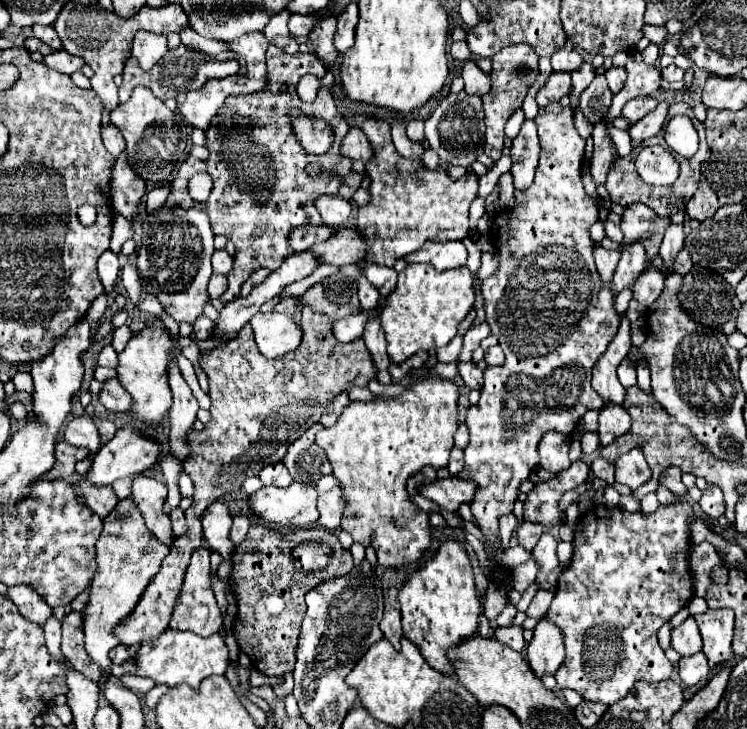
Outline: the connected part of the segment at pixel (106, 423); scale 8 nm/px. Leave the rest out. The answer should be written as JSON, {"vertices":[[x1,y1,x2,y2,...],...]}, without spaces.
{"vertices":[[94,416,94,424,98,426,98,432,100,432,102,444,106,444,106,442,116,434,116,426,114,426,112,420,106,420,106,418,98,418,98,416]]}

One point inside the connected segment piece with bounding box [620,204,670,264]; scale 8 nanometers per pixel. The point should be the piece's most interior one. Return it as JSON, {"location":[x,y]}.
{"location":[639,224]}

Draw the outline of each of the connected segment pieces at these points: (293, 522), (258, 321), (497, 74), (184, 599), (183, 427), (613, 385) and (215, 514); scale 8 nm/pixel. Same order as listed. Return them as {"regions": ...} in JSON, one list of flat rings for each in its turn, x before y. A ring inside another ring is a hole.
{"regions":[[[292,482,288,488,274,488,274,486,264,486,258,492,254,492,248,498,250,514,254,518,260,518,268,522,274,530,278,532,294,532,294,530,304,530,304,528,314,528,318,522,318,508,316,508,316,486,314,484,302,484,302,482]],[[258,312,250,324,254,328,256,344,266,358,294,352,302,344,302,326,292,318,286,318,286,314]],[[526,44,506,46,498,54,494,54,494,58,492,58,492,72,490,72,492,90,486,96,482,96,482,102,484,102,484,112,486,112,486,118,484,118,484,122,486,122,486,146,484,146,484,152,494,162,502,156,504,124,506,124,506,120,512,116,514,110,518,110,522,106,526,90,530,88,530,84,538,76,538,60,539,56,536,56,536,52,530,46,526,46],[522,68,526,68,528,72,522,74,520,72]],[[198,548,192,554,192,562,186,570,184,586,178,596,178,604,174,608,172,620,170,620,172,630,182,630,182,632,194,632,198,636,210,636,214,632,220,632,222,628,222,614,216,604,212,584,210,584,210,552,206,548]],[[170,362,170,388,174,394,174,404,170,408,168,420,170,420,170,454,178,454,182,462,190,458,190,446,188,446,188,434,196,422,198,402,190,390,190,386,184,382,178,364]],[[624,316,620,320,620,328,618,334,614,336,614,340,610,342,608,350,602,354,602,358,596,362,594,370,592,370,592,386,594,390,602,396,602,400,606,404,624,404,624,394,626,390,622,388,620,380,618,380,618,366,620,362,626,358,626,354,630,352,630,320]],[[214,502,202,512,200,522,202,522,204,544,208,546,208,550,218,552,224,560,230,560,232,542,228,538,228,532,232,526,232,516,228,508,222,502]]]}

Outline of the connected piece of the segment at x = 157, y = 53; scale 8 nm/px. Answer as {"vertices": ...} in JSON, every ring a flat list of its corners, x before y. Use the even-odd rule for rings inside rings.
{"vertices":[[138,30,138,34,134,36,134,42,130,46,130,56,134,56,140,62,142,70,152,70,166,52,168,52,166,36,152,34,146,30]]}

